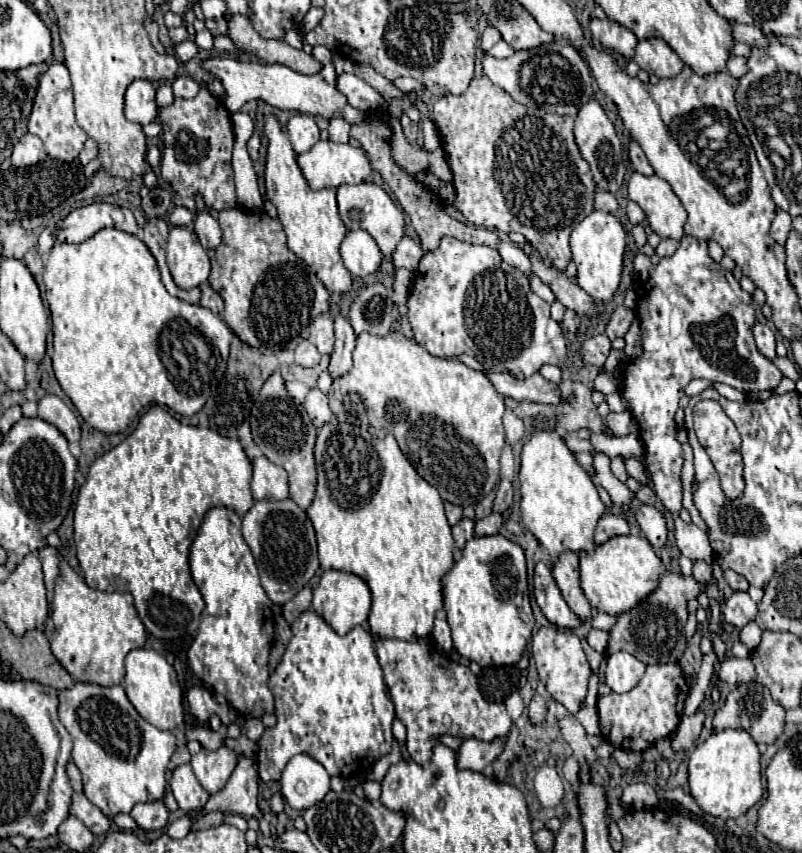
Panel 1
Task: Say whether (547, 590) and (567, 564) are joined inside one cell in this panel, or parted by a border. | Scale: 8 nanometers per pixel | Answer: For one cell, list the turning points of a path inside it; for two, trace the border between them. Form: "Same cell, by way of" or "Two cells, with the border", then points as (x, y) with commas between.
Two cells, with the border (550, 563), (554, 581), (556, 581), (558, 589), (562, 592), (564, 601), (583, 620)

